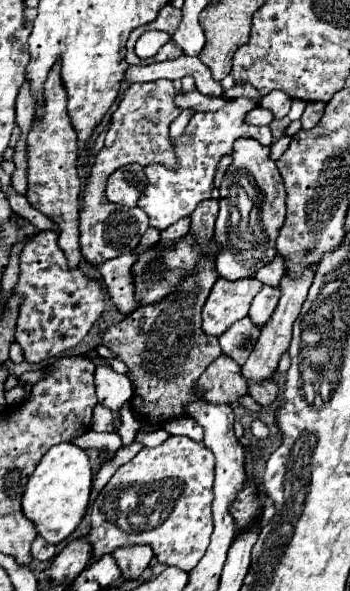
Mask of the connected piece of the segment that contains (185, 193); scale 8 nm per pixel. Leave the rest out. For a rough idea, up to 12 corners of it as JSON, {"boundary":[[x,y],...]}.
{"boundary":[[234,99],[194,113],[174,147],[178,169],[148,165],[138,207],[166,229],[210,197],[236,137],[272,143]]}

